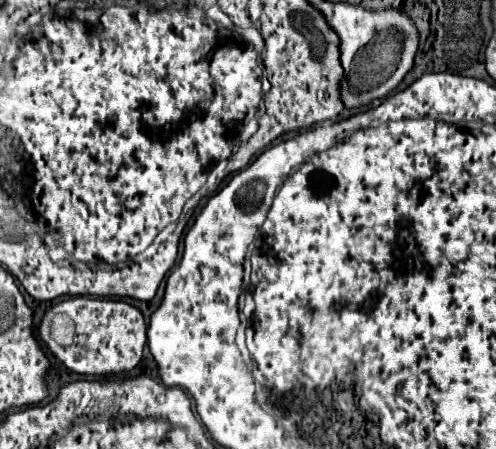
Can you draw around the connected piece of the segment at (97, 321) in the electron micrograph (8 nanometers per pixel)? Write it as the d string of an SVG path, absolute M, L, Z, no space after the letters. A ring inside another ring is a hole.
M70 297L58 305L54 305L40 323L40 337L50 347L50 351L74 373L78 375L116 375L124 371L132 371L140 359L146 345L146 325L142 313L116 299L94 299L94 297ZM56 313L68 315L76 325L74 343L68 347L58 345L50 335L50 323Z

